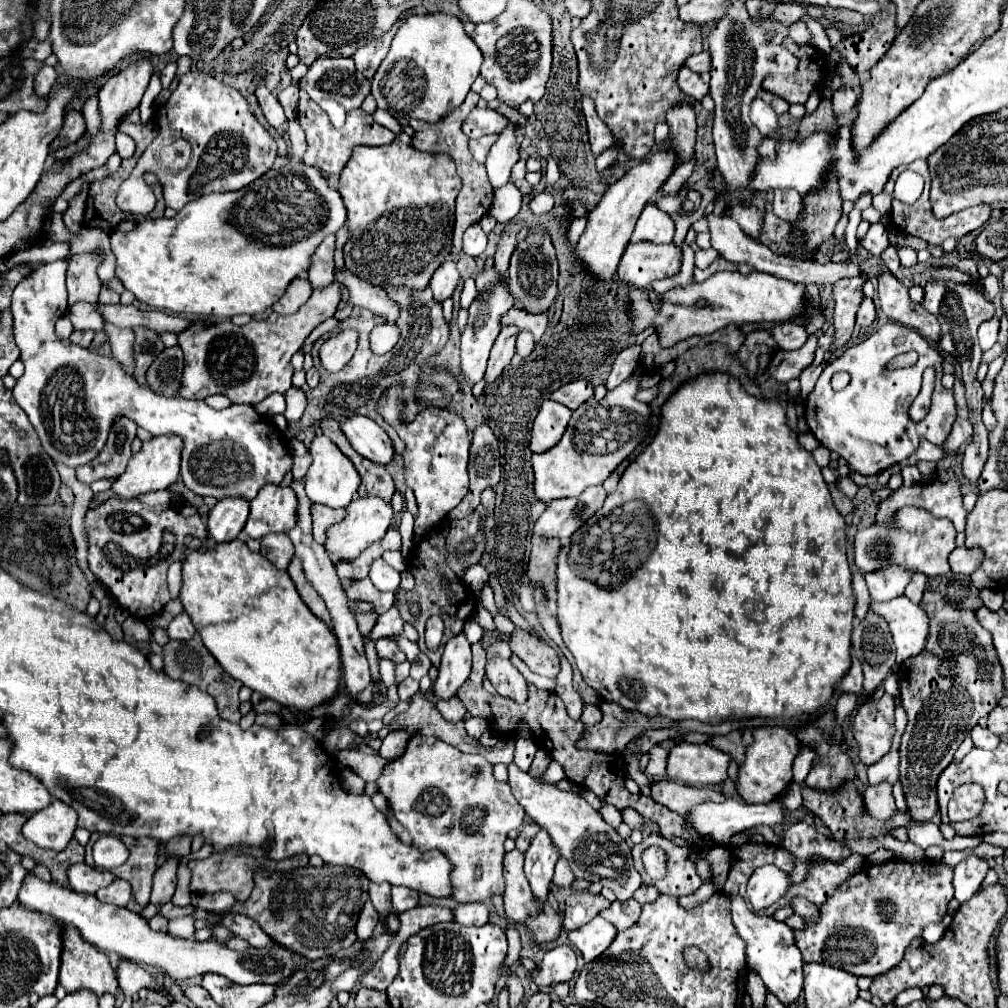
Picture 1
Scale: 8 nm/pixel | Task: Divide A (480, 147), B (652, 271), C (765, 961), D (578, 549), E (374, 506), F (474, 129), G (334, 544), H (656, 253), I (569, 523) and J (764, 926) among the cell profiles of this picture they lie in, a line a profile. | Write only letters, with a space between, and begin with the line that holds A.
A
B H
C J
D
E G
F
I

